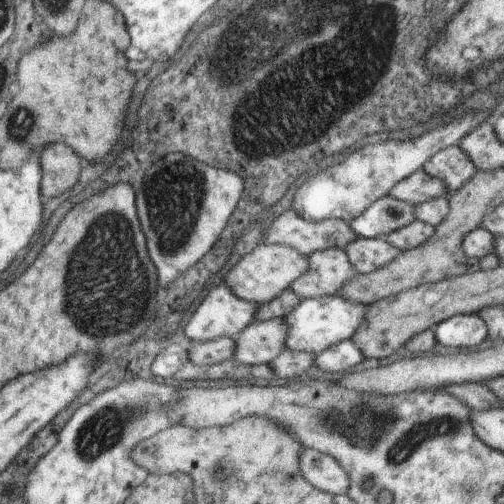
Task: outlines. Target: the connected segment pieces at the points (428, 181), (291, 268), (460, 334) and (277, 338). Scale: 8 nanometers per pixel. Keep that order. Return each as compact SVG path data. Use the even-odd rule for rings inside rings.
M420 169L400 182L397 182L389 190L388 195L417 205L438 197L450 198L446 194L447 188L441 178L433 177L423 169Z
M260 241L259 245L250 251L231 270L224 280L233 293L241 299L266 304L278 298L297 278L309 269L309 258L288 245L278 245Z
M478 314L452 317L434 326L435 340L442 346L475 348L487 339L487 324Z
M283 318L254 321L235 339L234 358L245 365L270 365L287 348L288 329Z

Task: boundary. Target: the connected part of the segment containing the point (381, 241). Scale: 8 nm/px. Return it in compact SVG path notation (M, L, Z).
M357 237L348 243L344 250L352 266L360 275L374 272L386 266L403 253L399 248L392 246L384 237L371 239Z

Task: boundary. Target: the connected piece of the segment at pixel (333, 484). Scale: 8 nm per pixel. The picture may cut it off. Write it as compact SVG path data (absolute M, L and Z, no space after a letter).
M304 448L299 463L303 477L312 486L335 496L347 494L351 480L332 455Z

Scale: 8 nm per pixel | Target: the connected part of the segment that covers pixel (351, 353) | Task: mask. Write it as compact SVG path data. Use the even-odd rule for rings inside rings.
M352 339L340 341L316 356L315 365L327 373L348 371L366 359Z

